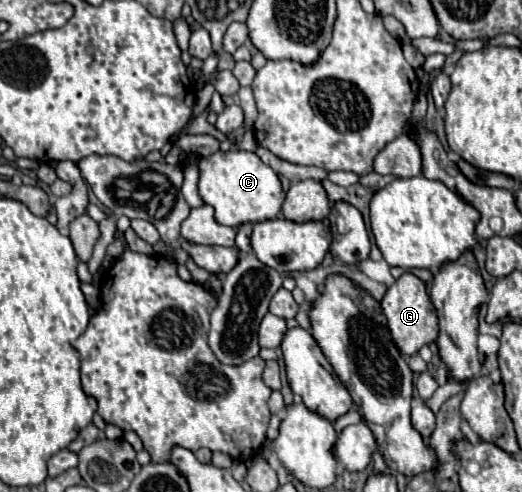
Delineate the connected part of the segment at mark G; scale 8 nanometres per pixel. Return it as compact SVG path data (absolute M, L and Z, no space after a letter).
M402 274L386 292L382 300L382 310L388 318L388 328L392 334L392 340L400 348L404 356L416 354L424 344L430 344L438 338L438 316L434 310L434 304L428 294L426 282L422 282L414 274Z

